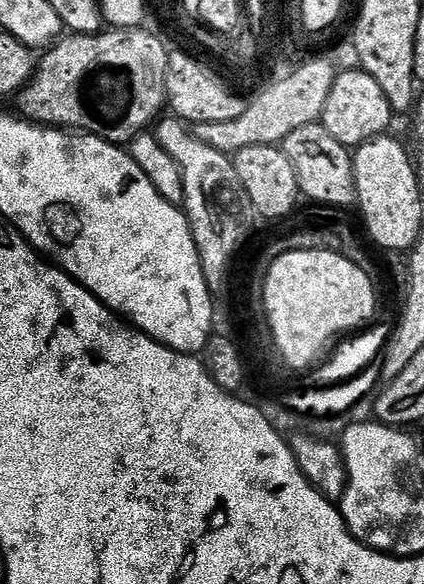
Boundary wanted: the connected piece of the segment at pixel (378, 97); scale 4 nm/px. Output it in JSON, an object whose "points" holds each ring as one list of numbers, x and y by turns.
{"points":[[353,67,349,73,341,72,336,78,334,87,326,101,326,107,322,114,322,124,338,143,349,147,359,147,373,141,376,137,383,137,389,132,394,114,390,105,390,99,386,97,386,91,378,85,378,82,366,72]]}

